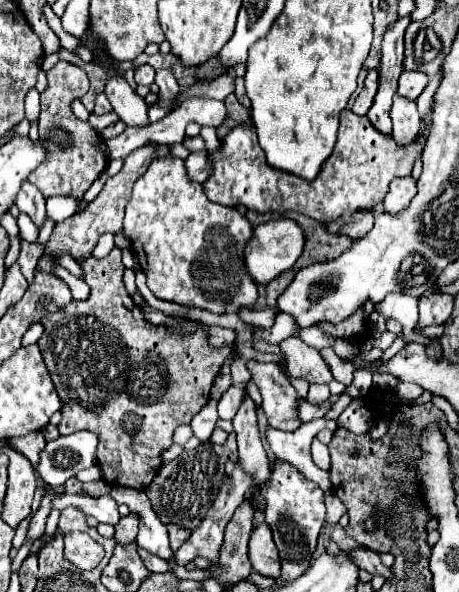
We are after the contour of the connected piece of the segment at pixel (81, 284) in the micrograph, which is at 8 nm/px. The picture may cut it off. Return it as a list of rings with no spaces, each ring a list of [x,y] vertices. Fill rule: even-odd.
[[[59,267],[59,269],[55,271],[55,275],[61,277],[61,279],[71,287],[73,299],[77,299],[77,301],[85,301],[85,299],[89,297],[89,285],[87,285],[85,281],[81,281],[81,279],[75,279],[65,267]]]

